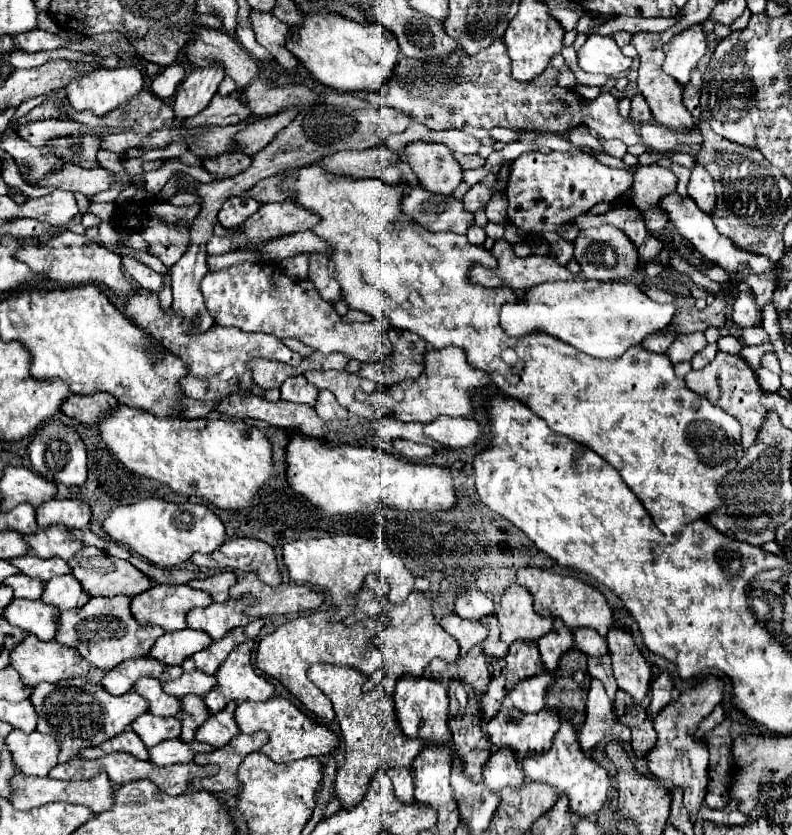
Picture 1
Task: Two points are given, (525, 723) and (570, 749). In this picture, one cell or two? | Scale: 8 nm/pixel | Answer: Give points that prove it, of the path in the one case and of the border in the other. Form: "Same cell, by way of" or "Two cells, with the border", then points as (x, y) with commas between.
Two cells, with the border (520, 758), (528, 756), (528, 752), (541, 753), (549, 750), (554, 736), (560, 727), (561, 719)

